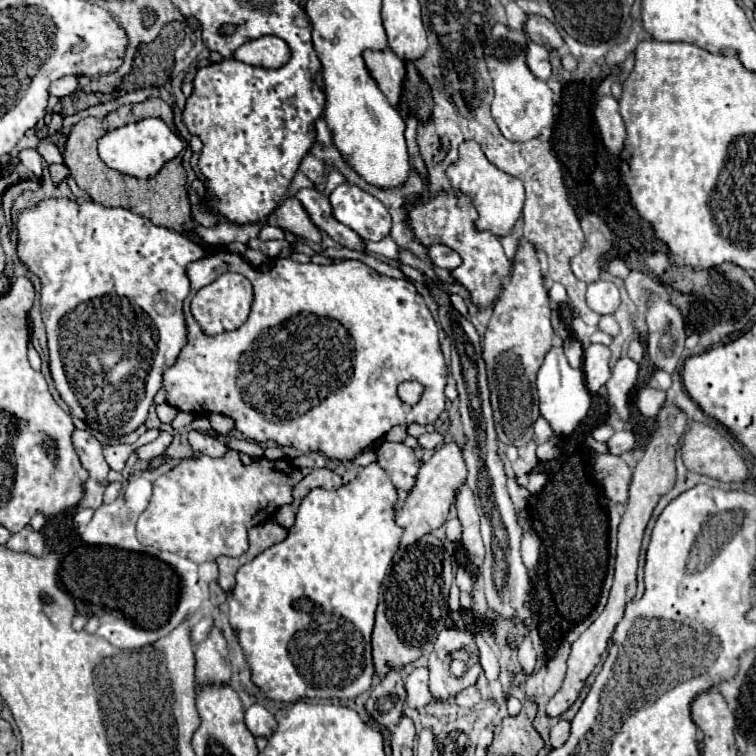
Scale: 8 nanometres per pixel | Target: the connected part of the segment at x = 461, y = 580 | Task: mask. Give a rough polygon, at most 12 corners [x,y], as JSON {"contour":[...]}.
{"contour":[[467,569],[457,571],[457,587],[473,595],[473,577]]}

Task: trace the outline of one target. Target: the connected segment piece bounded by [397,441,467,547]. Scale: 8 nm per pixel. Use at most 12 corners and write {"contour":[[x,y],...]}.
{"contour":[[455,441],[421,465],[397,509],[403,547],[447,521],[467,469]]}

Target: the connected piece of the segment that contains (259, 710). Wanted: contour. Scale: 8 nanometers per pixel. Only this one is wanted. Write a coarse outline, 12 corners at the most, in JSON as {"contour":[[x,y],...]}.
{"contour":[[263,705],[245,711],[245,723],[255,737],[269,737],[277,727]]}

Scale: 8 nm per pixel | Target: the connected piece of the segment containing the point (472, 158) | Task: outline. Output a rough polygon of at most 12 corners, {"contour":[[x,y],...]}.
{"contour":[[475,141],[447,169],[477,209],[477,231],[511,235],[523,183],[499,171]]}

